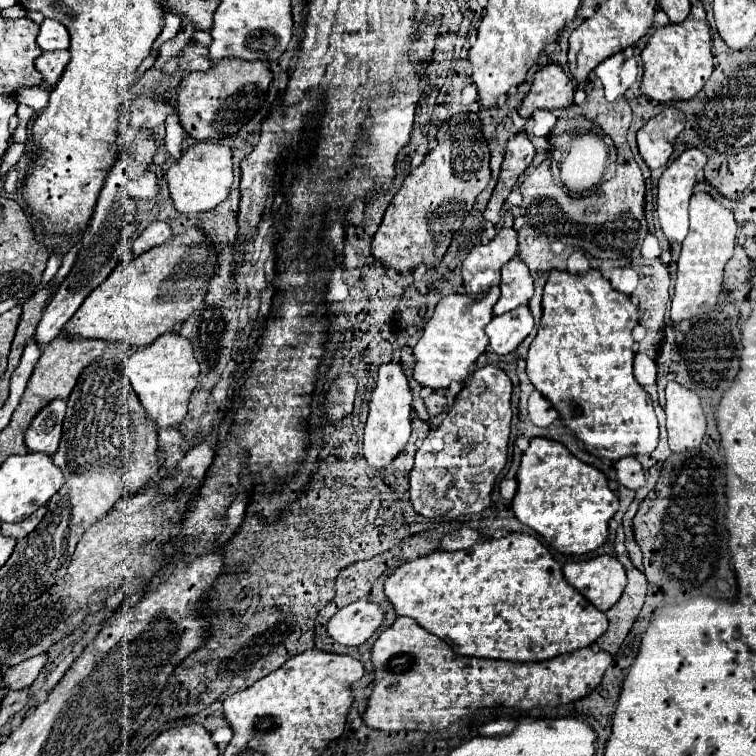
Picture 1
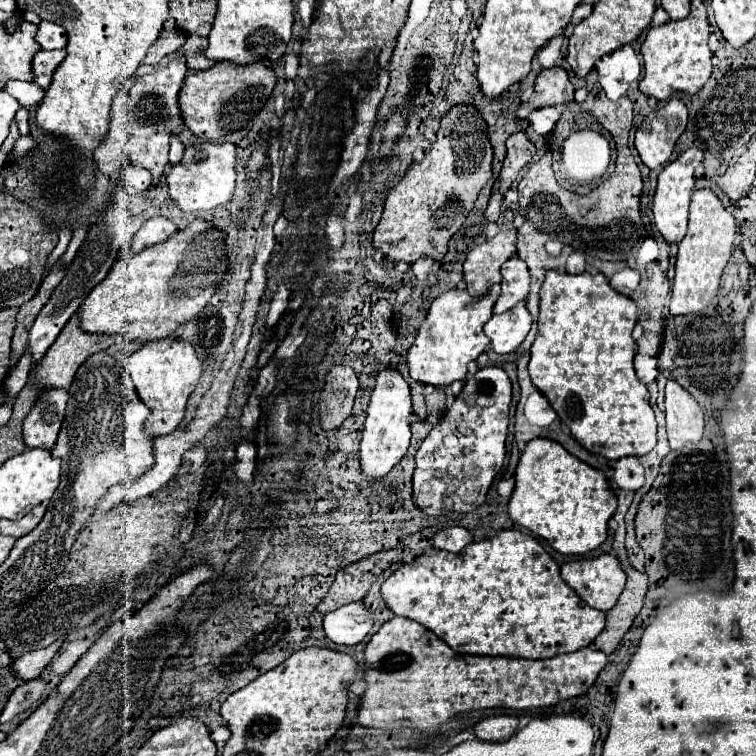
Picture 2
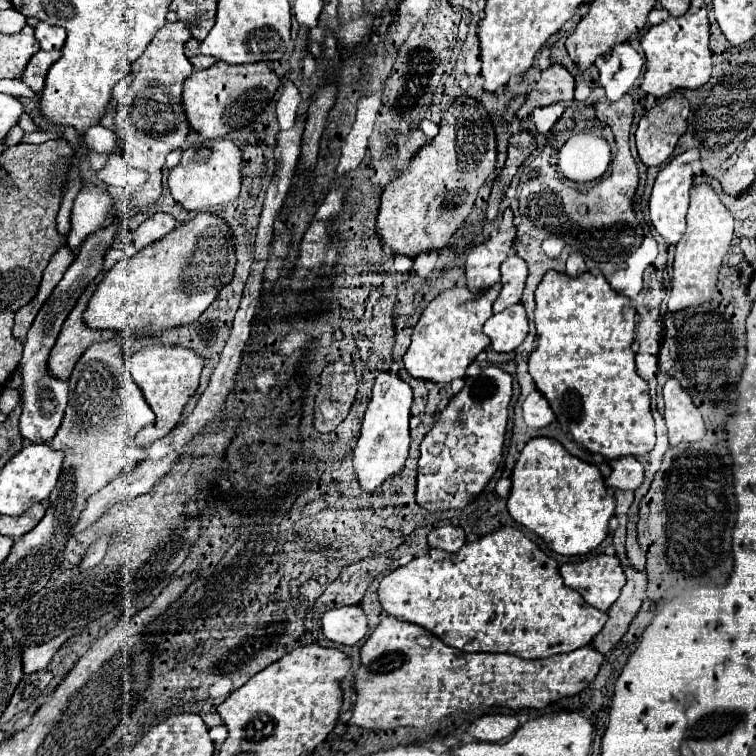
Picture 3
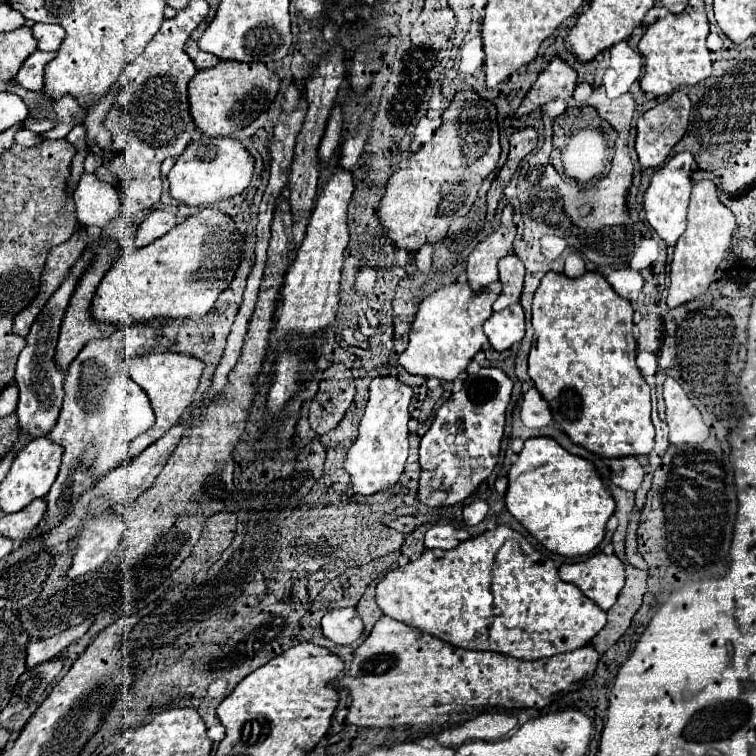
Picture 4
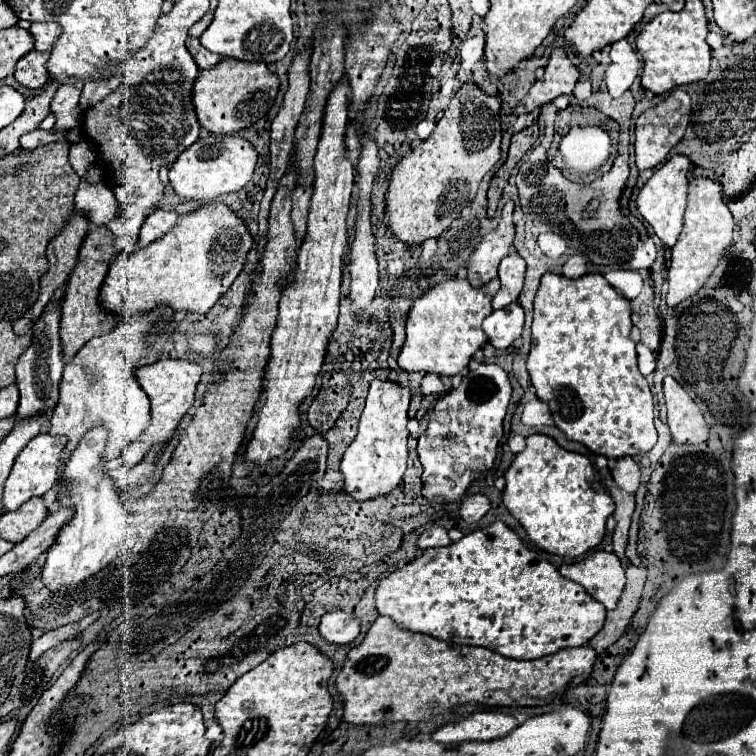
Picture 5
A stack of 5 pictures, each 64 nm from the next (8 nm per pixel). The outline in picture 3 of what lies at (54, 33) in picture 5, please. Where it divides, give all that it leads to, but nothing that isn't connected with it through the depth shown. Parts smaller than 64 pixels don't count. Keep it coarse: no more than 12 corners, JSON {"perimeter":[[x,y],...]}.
{"perimeter":[[46,22],[36,26],[42,50],[64,46],[66,30]]}

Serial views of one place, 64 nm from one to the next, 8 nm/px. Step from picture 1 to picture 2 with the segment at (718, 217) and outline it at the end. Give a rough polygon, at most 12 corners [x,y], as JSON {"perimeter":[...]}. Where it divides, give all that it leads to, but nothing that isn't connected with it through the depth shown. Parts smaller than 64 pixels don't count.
{"perimeter":[[708,188],[690,202],[672,316],[710,304],[734,250],[734,216]]}

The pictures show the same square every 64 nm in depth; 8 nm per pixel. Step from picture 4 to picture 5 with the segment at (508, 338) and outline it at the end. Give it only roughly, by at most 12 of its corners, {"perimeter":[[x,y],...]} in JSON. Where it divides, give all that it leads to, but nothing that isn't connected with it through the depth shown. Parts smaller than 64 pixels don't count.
{"perimeter":[[518,302],[494,310],[482,324],[494,348],[522,336]]}

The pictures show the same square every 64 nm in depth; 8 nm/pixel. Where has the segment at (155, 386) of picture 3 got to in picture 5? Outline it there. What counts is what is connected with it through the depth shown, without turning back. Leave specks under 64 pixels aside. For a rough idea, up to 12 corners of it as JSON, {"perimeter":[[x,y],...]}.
{"perimeter":[[162,358],[136,368],[152,422],[126,446],[138,464],[172,438],[194,404],[202,366]]}

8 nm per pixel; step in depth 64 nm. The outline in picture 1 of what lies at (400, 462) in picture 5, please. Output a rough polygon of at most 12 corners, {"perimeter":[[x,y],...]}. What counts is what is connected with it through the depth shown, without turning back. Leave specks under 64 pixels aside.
{"perimeter":[[400,362],[382,364],[364,456],[386,468],[410,438],[412,392]]}

